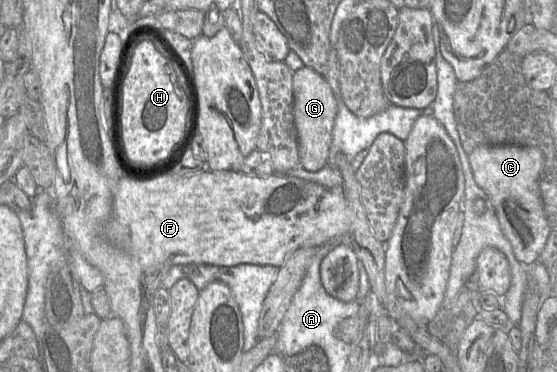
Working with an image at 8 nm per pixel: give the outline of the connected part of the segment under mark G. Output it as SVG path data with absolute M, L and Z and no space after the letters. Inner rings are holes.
M302 66L294 71L292 86L293 115L300 165L307 171L316 172L323 168L328 161L337 103L325 77L307 66Z

